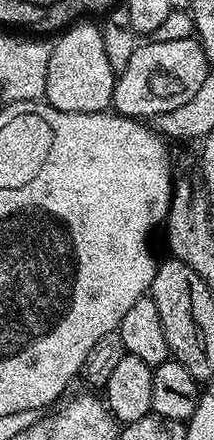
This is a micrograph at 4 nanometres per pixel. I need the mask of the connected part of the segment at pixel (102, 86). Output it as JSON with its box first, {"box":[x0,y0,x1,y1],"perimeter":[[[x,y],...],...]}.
{"box":[45,24,117,113],"perimeter":[[[81,24],[71,25],[54,38],[45,77],[45,100],[66,113],[106,113],[112,108],[117,74],[109,67],[100,26]]]}

